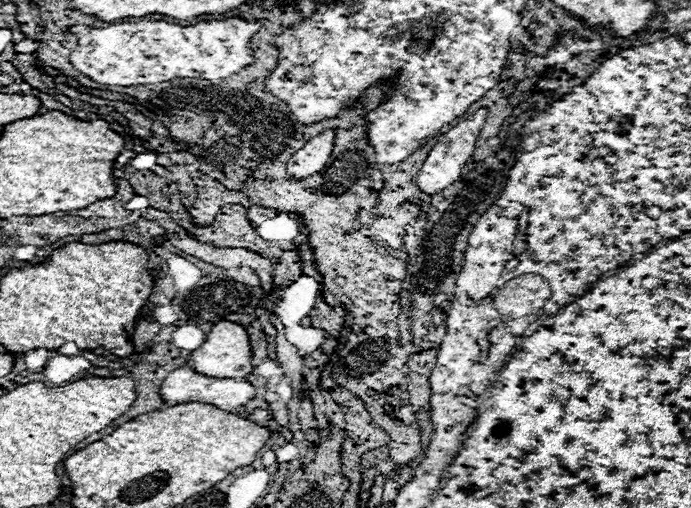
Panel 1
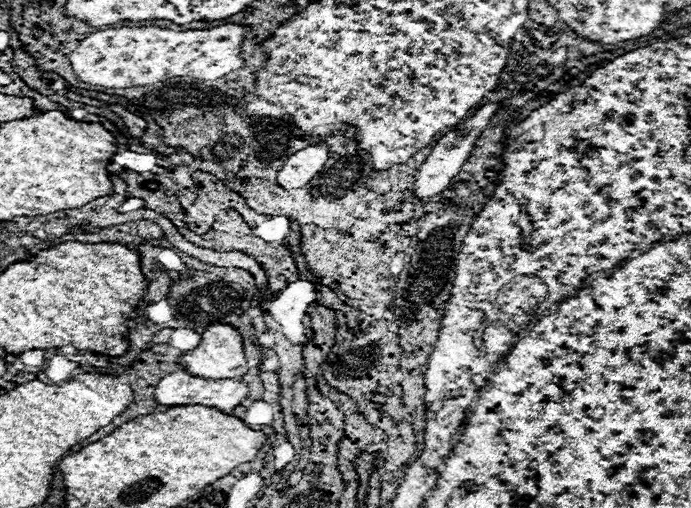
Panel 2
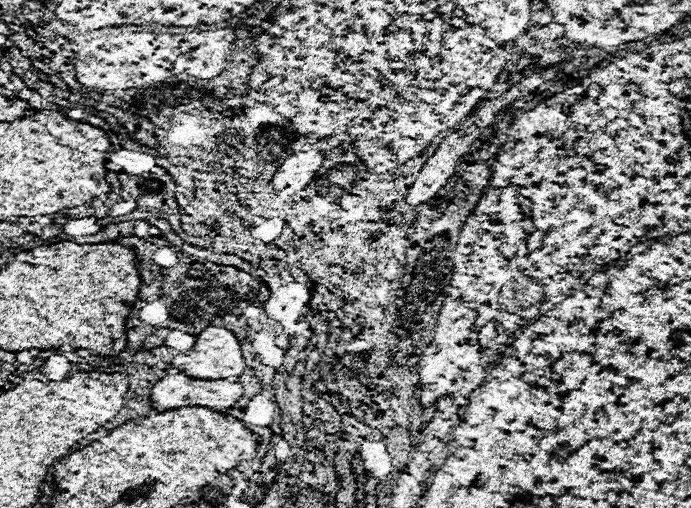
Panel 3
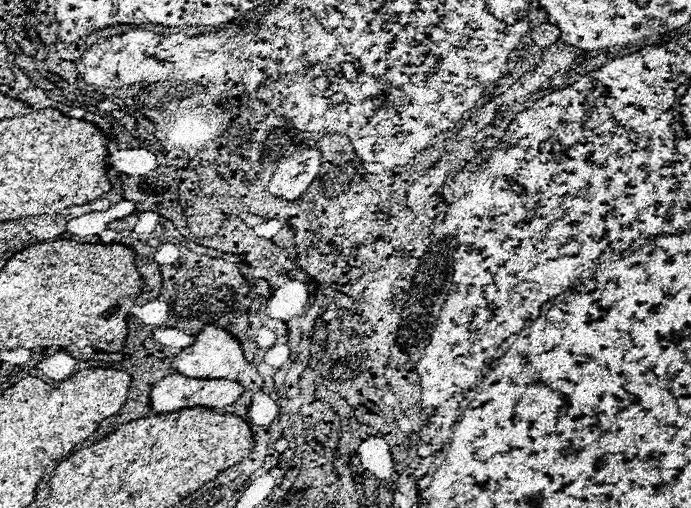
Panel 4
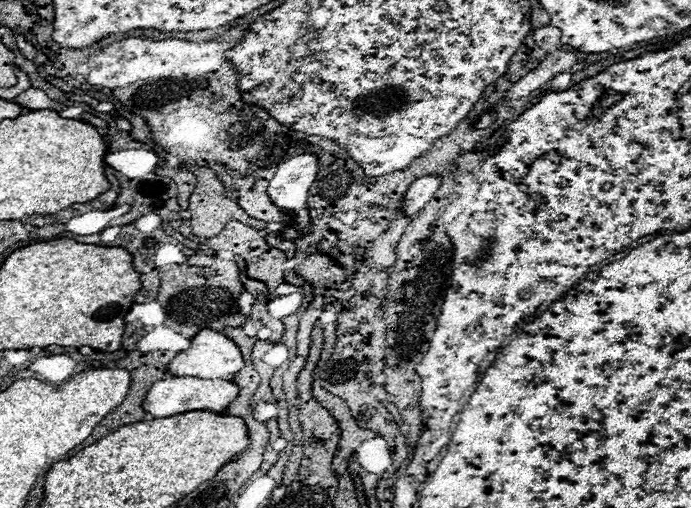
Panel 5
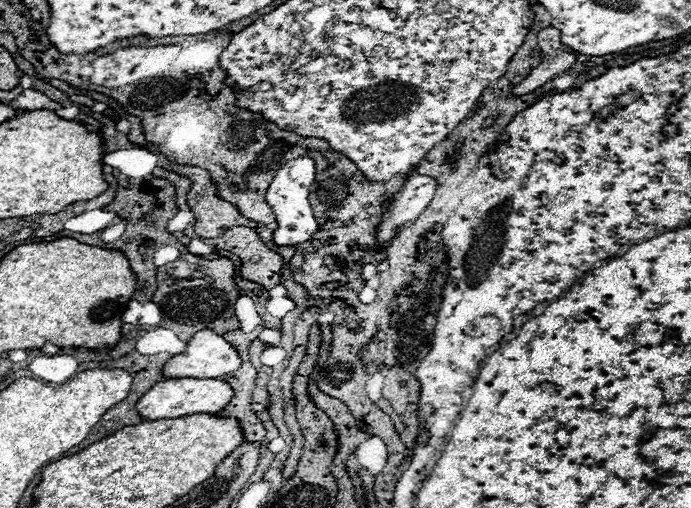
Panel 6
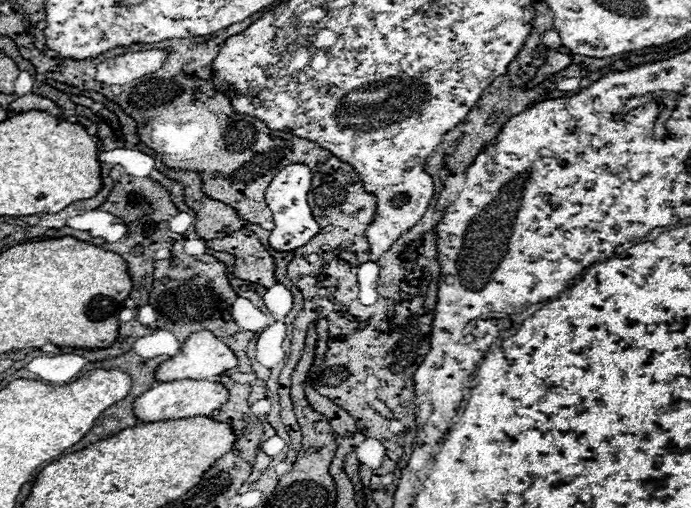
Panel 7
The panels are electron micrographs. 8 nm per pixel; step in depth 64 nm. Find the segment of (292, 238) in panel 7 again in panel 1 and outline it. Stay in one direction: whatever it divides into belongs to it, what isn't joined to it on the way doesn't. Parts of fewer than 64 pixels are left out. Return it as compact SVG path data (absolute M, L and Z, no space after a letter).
M328 128L320 132L318 136L310 138L304 148L290 158L288 162L288 174L294 176L294 180L302 180L314 172L323 170L329 163L332 148L334 148L336 130Z

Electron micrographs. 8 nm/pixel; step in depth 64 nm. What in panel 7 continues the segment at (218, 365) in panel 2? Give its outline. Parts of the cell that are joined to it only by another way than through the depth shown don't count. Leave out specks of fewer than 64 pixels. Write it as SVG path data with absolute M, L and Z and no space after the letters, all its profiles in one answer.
M200 330L188 336L188 340L182 344L180 352L166 362L162 362L156 370L156 380L158 382L170 382L170 380L208 380L212 376L220 376L226 370L232 370L238 366L236 354L220 340L216 338L210 330Z

